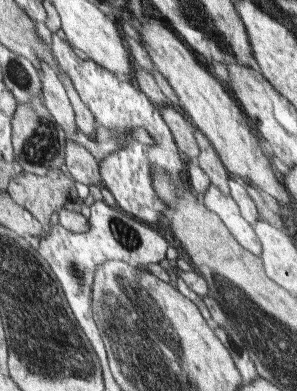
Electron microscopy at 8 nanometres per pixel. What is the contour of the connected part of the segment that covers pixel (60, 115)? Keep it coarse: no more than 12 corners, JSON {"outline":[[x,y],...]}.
{"outline":[[41,60],[44,107],[73,134],[79,127],[71,101],[55,69]]}

